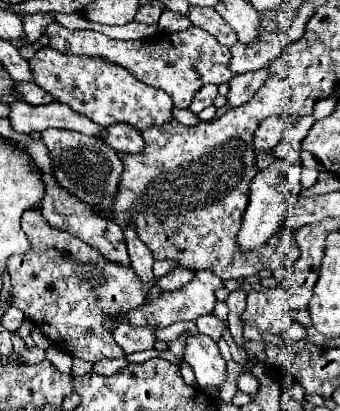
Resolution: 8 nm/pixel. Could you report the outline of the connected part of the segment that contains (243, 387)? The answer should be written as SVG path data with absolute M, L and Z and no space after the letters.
M240 374L238 376L238 390L244 394L256 394L258 392L258 380L252 374Z

